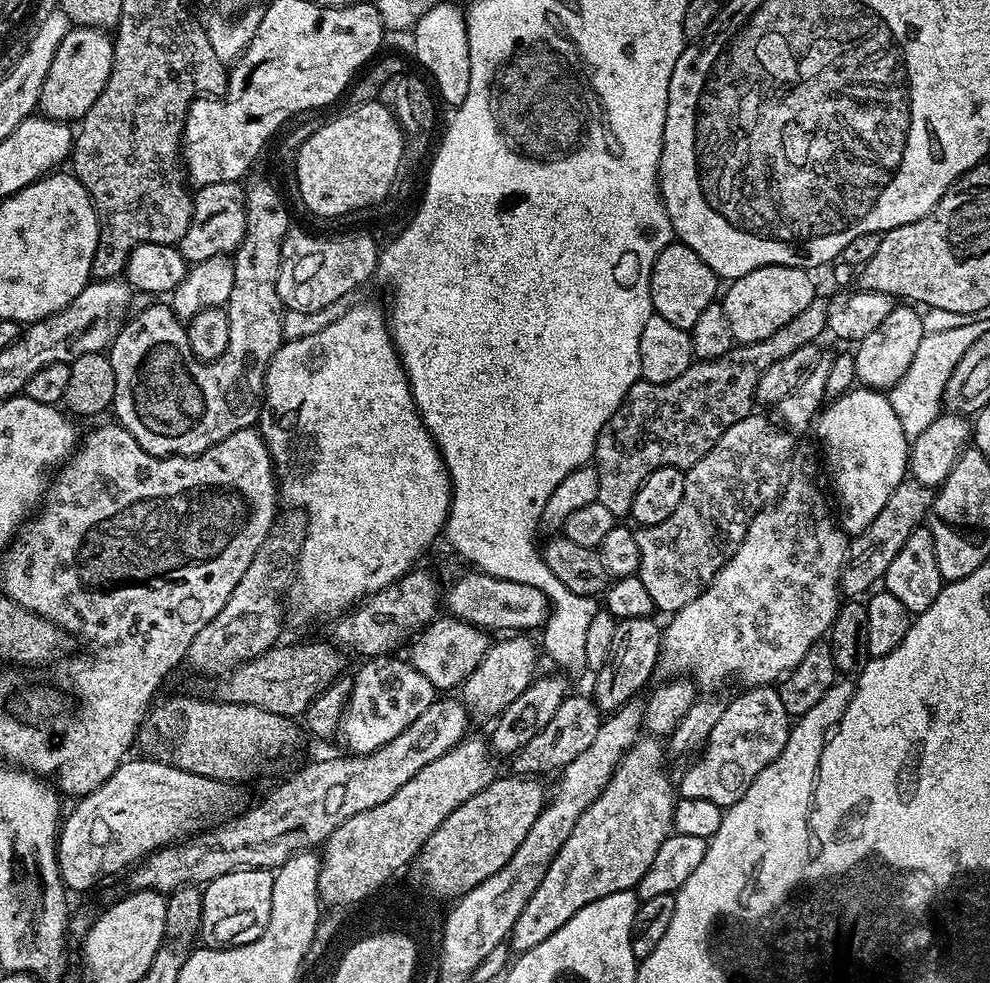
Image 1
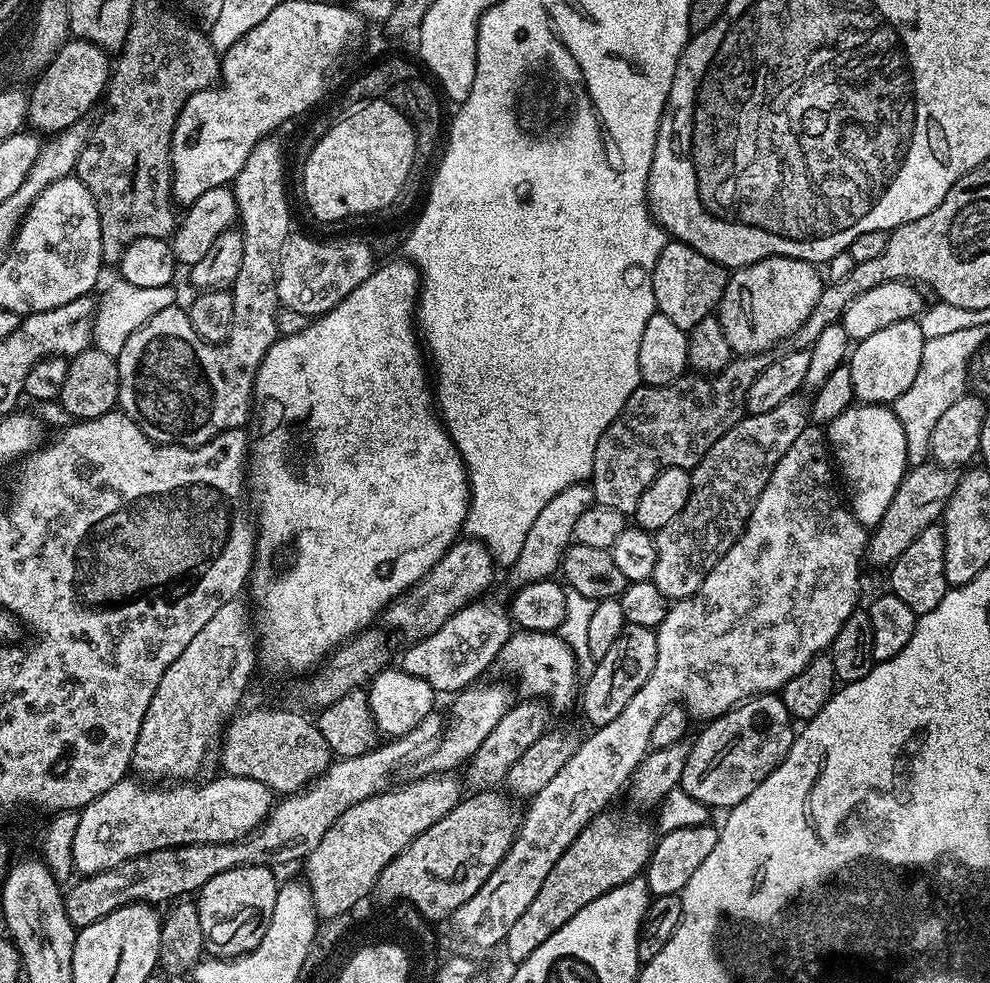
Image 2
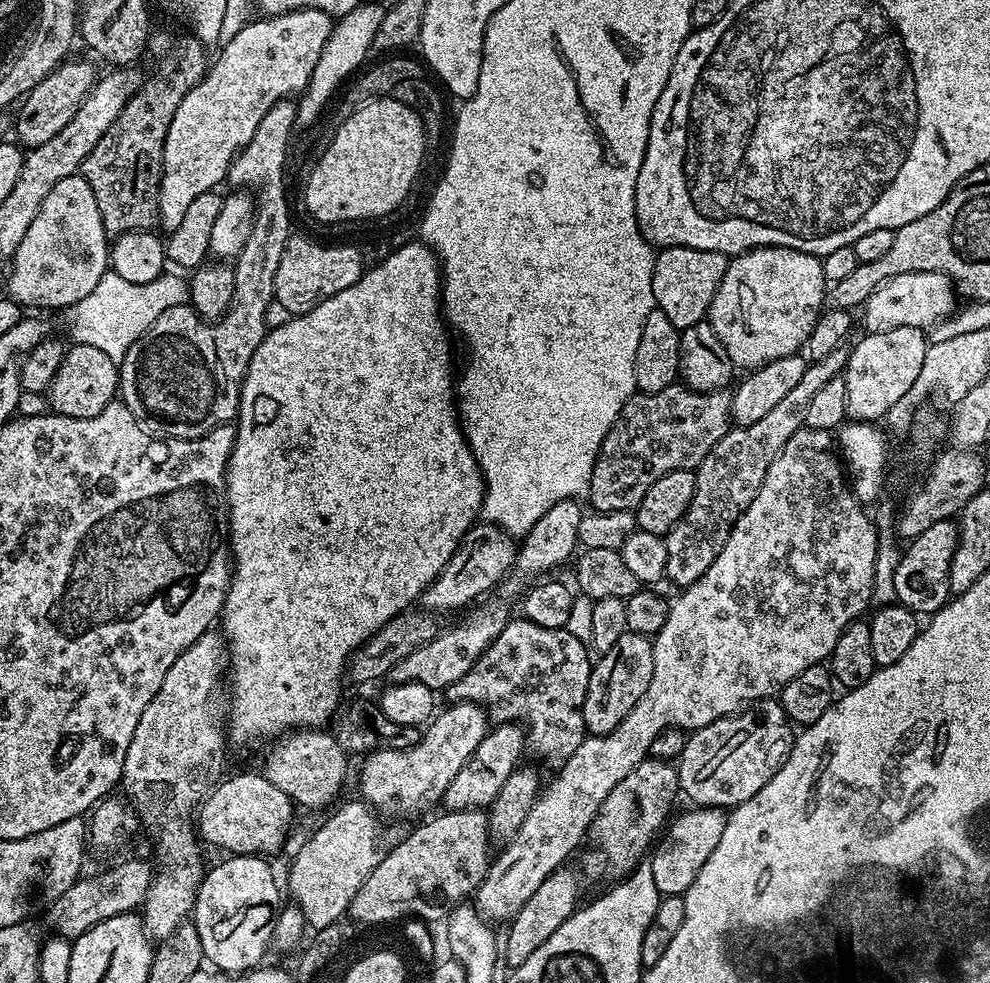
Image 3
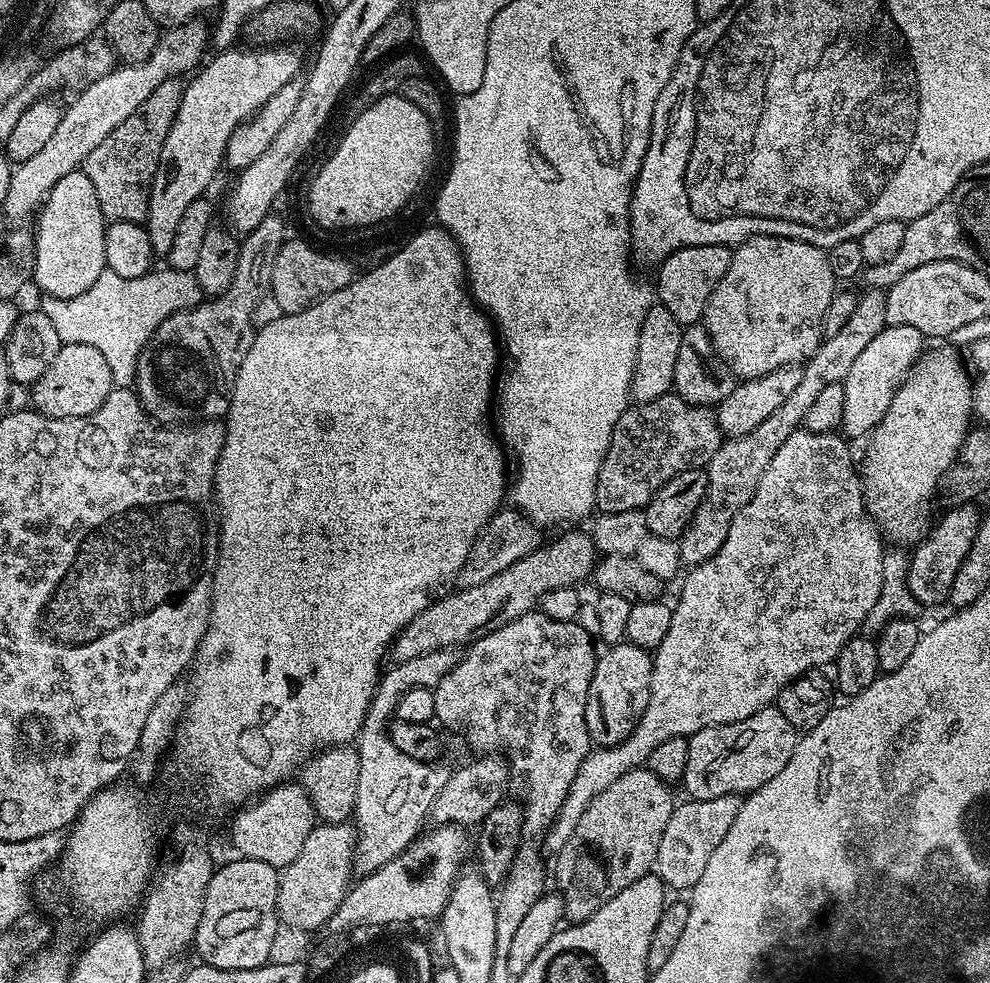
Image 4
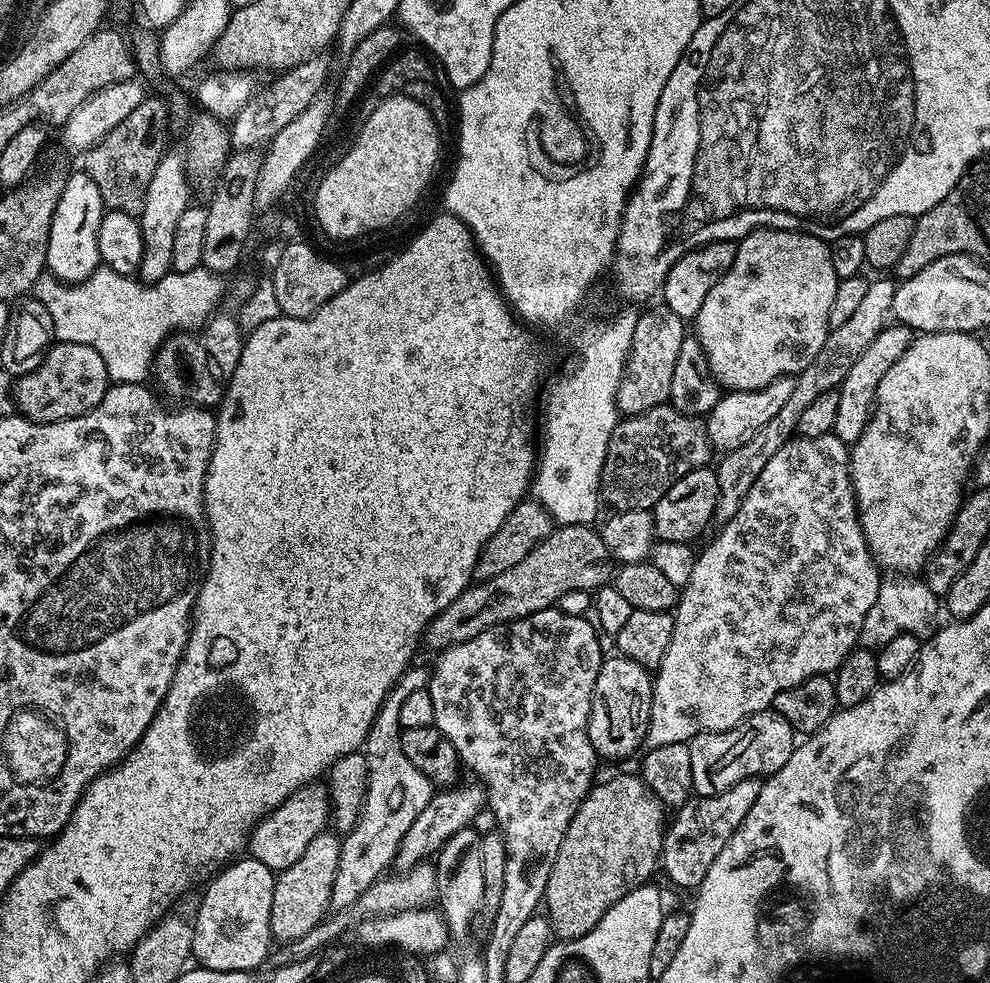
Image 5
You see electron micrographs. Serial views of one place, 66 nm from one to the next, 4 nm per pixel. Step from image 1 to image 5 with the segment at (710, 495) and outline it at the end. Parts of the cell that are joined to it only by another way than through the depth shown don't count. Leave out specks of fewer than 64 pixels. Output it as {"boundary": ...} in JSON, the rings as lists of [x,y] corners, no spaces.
{"boundary":[[[892,278],[876,281],[873,279],[869,283],[861,304],[854,309],[851,318],[842,322],[842,326],[829,331],[822,350],[818,350],[818,358],[814,358],[814,362],[810,362],[810,366],[806,366],[806,370],[802,370],[796,377],[794,394],[790,394],[786,406],[782,406],[782,410],[778,410],[778,414],[774,414],[774,418],[770,418],[770,422],[760,425],[750,438],[750,442],[738,446],[738,450],[730,450],[719,457],[720,465],[718,465],[718,460],[714,468],[720,487],[720,497],[716,503],[715,514],[717,521],[723,522],[734,518],[734,514],[738,514],[738,506],[742,506],[742,498],[746,498],[746,494],[750,490],[750,486],[754,486],[758,474],[762,474],[762,466],[766,466],[766,462],[770,462],[770,458],[774,458],[774,454],[778,454],[778,450],[782,450],[782,446],[787,440],[793,439],[797,435],[798,418],[805,412],[806,406],[810,406],[810,402],[814,402],[814,398],[819,398],[821,394],[837,391],[846,378],[846,374],[850,374],[854,362],[858,362],[858,358],[862,358],[862,350],[866,350],[866,346],[870,346],[870,342],[874,342],[876,335],[883,328],[888,327],[892,316],[896,285],[897,281]]]}

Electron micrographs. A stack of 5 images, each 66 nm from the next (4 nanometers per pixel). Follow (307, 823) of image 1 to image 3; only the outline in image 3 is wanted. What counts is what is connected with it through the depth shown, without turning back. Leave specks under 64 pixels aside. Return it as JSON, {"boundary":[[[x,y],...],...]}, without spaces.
{"boundary":[[[124,860],[97,876],[85,875],[70,886],[66,894],[51,901],[48,920],[57,928],[59,935],[64,938],[75,938],[86,934],[88,928],[98,926],[106,918],[114,918],[123,912],[131,912],[143,905],[148,890],[148,883],[154,875],[151,863],[144,860]]]}

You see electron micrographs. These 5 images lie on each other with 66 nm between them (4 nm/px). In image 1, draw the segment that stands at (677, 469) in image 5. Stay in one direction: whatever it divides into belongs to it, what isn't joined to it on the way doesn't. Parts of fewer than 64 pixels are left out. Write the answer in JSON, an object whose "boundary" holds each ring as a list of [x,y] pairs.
{"boundary":[[[817,298],[802,314],[790,318],[782,330],[762,342],[736,344],[722,358],[696,360],[674,382],[655,384],[643,378],[637,380],[596,439],[594,467],[598,474],[598,503],[617,518],[627,517],[638,486],[654,470],[694,467],[734,422],[753,415],[758,378],[778,358],[786,358],[786,354],[794,354],[794,350],[802,350],[807,344],[816,344],[827,327],[825,301]]]}

